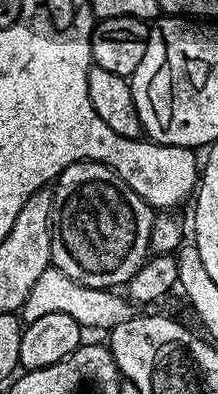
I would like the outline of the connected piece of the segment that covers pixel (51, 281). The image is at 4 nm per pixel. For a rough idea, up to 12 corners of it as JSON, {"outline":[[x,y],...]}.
{"outline":[[50,268],[19,314],[51,312],[108,332],[135,314],[120,293],[79,286]]}

